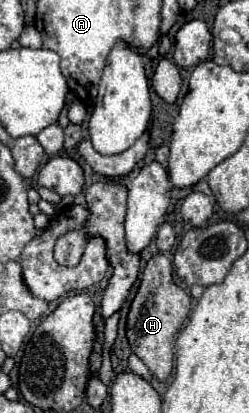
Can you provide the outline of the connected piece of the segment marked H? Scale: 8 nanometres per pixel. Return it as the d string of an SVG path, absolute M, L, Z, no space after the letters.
M155 254L143 272L143 280L139 286L139 292L135 294L129 314L127 314L127 340L131 344L131 350L135 356L139 356L149 372L165 382L171 376L173 366L173 342L183 326L185 318L189 316L191 300L183 288L179 288L173 282L173 266L171 260L165 254Z

